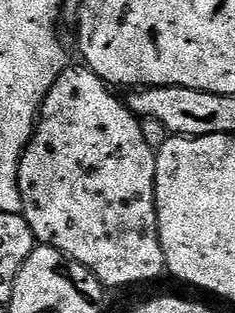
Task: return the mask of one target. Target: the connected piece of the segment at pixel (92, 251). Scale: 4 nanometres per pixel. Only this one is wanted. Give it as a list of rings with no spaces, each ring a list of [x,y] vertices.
[[[83,63],[69,64],[68,68],[58,75],[54,87],[46,95],[46,99],[40,105],[40,115],[36,119],[36,129],[32,132],[32,138],[28,140],[28,146],[20,157],[18,167],[18,191],[22,195],[23,216],[26,223],[30,223],[30,231],[36,236],[40,245],[48,245],[51,249],[62,251],[70,259],[82,263],[82,267],[89,269],[100,284],[109,290],[120,289],[123,285],[140,285],[143,281],[152,281],[161,272],[165,272],[164,252],[160,246],[160,232],[158,231],[158,215],[156,214],[156,154],[157,150],[146,143],[142,136],[141,118],[128,110],[127,104],[115,97],[113,90],[101,77],[94,75],[88,66]]]

